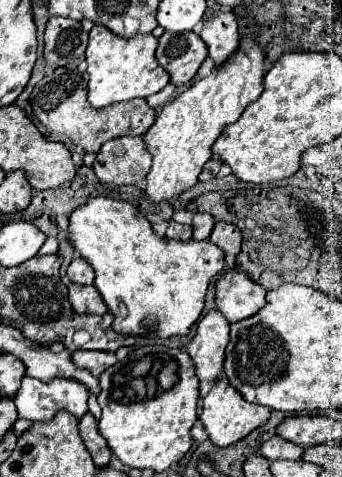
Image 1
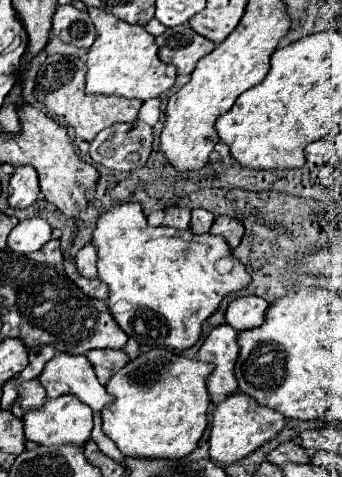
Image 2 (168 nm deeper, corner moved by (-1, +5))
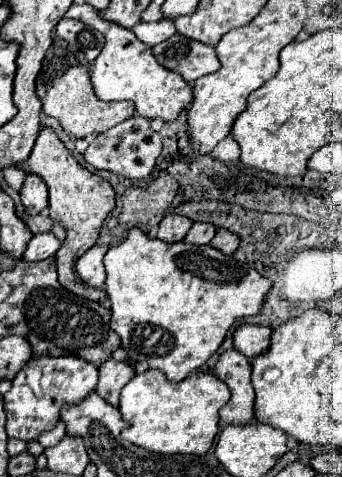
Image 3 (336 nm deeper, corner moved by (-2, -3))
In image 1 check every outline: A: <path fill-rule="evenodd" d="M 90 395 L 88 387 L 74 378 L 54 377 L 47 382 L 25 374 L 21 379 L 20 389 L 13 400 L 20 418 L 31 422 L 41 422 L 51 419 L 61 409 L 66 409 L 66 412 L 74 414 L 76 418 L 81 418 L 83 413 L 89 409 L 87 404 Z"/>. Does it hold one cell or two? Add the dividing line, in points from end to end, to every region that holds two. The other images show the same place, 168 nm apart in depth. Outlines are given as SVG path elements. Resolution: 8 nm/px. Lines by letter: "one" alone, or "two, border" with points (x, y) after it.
A: one

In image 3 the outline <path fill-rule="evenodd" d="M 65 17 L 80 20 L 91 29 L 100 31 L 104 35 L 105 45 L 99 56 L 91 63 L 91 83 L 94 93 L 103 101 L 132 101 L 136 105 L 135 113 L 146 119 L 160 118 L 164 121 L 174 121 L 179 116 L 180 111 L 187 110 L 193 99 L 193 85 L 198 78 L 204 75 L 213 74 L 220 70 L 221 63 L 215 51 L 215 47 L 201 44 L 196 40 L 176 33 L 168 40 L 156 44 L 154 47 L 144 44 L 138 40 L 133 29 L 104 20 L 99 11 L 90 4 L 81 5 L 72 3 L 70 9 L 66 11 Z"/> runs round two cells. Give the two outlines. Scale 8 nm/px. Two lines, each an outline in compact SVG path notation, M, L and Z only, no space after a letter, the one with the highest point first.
M72 3L65 17L80 20L104 35L105 45L90 67L93 90L100 100L132 101L136 105L135 113L139 116L146 119L160 118L164 121L174 121L180 111L188 109L193 99L193 87L178 72L167 70L158 63L152 47L138 40L133 29L104 20L99 11L87 3Z
M176 33L152 47L152 52L164 68L178 72L189 86L204 75L220 70L221 63L215 47Z

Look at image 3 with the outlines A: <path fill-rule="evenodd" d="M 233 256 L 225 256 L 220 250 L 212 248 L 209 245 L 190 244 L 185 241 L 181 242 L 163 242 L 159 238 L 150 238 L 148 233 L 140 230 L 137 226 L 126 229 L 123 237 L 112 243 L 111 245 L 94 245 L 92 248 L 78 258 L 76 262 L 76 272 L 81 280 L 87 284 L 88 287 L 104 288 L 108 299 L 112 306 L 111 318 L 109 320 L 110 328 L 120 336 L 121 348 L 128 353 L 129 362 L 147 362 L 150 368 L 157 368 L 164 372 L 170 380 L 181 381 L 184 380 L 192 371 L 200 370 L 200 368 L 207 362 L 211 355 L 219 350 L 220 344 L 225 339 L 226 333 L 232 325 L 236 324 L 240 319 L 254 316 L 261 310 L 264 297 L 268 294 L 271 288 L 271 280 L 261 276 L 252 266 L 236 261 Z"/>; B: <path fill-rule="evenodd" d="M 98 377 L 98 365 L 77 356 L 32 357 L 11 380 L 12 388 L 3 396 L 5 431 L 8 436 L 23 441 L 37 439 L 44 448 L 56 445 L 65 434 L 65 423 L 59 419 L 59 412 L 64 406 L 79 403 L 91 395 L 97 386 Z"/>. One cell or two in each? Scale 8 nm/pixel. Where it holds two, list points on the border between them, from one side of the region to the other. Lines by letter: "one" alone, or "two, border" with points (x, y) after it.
A: two, border (109, 245), (103, 256), (106, 274), (104, 287)
B: two, border (59, 419), (51, 428), (43, 431), (38, 436), (38, 439)

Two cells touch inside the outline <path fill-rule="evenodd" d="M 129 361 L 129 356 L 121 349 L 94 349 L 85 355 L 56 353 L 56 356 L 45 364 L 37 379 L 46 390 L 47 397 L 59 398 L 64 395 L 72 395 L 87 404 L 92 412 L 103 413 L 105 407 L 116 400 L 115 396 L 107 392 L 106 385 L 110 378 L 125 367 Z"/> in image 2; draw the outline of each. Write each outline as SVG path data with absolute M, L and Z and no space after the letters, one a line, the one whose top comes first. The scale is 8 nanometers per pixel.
M94 349L84 356L91 362L97 379L104 387L110 378L130 361L129 356L121 349Z
M66 352L56 353L56 356L53 356L45 364L37 379L46 390L47 397L59 398L64 395L72 395L87 404L92 412L103 413L105 407L116 400L115 396L109 394L106 387L101 385L95 374L95 369L92 368L91 362L84 355L67 355Z

